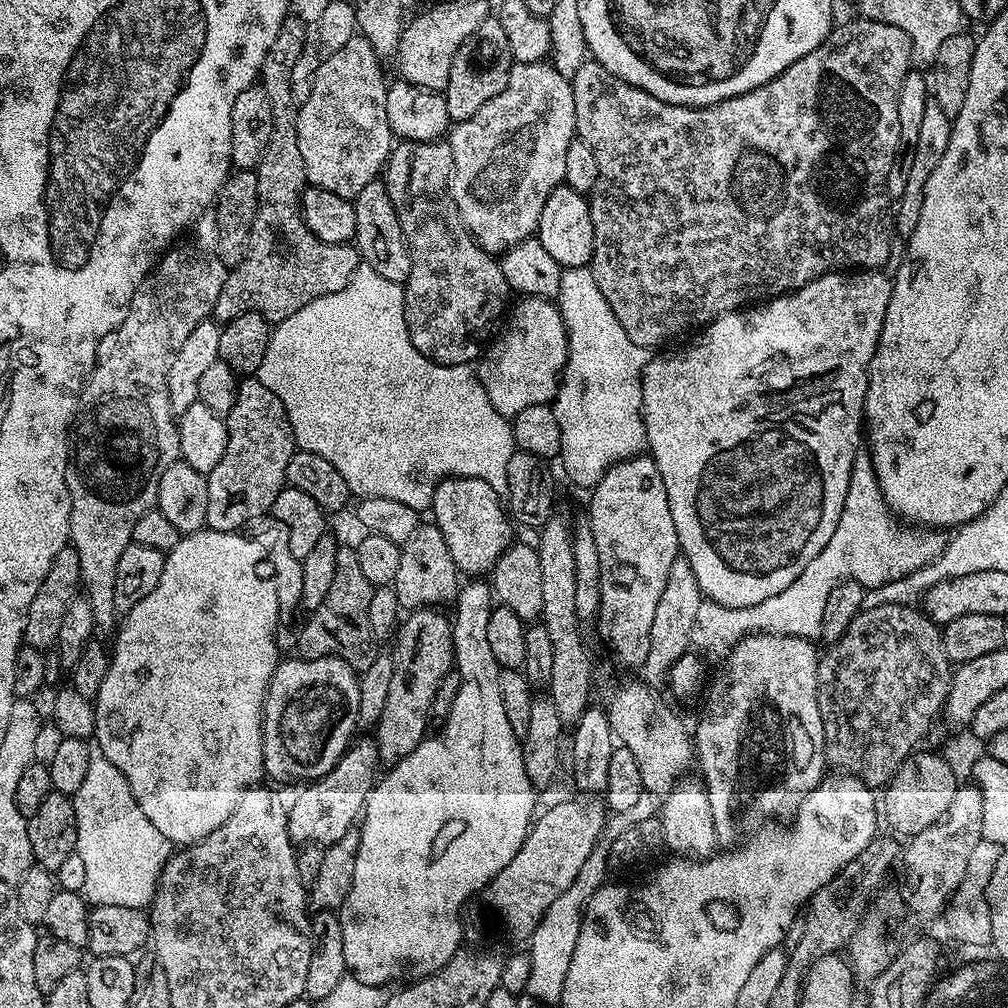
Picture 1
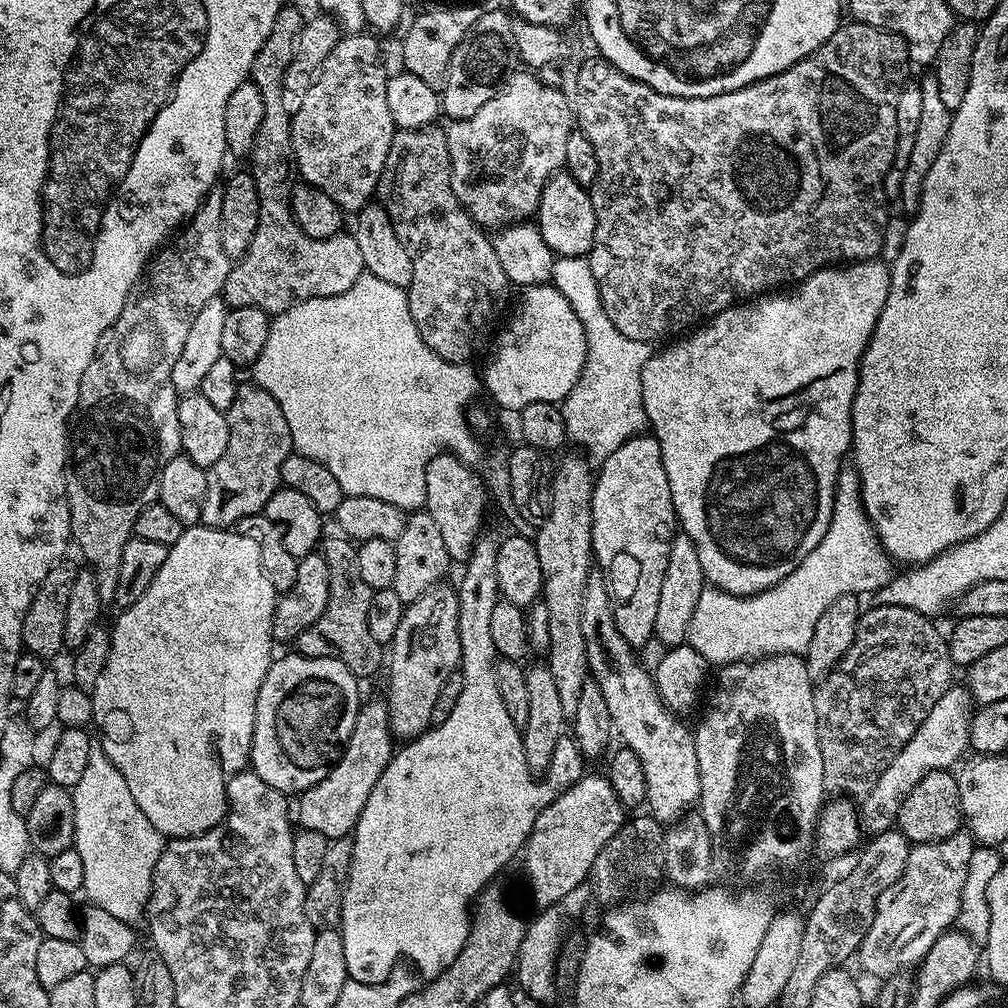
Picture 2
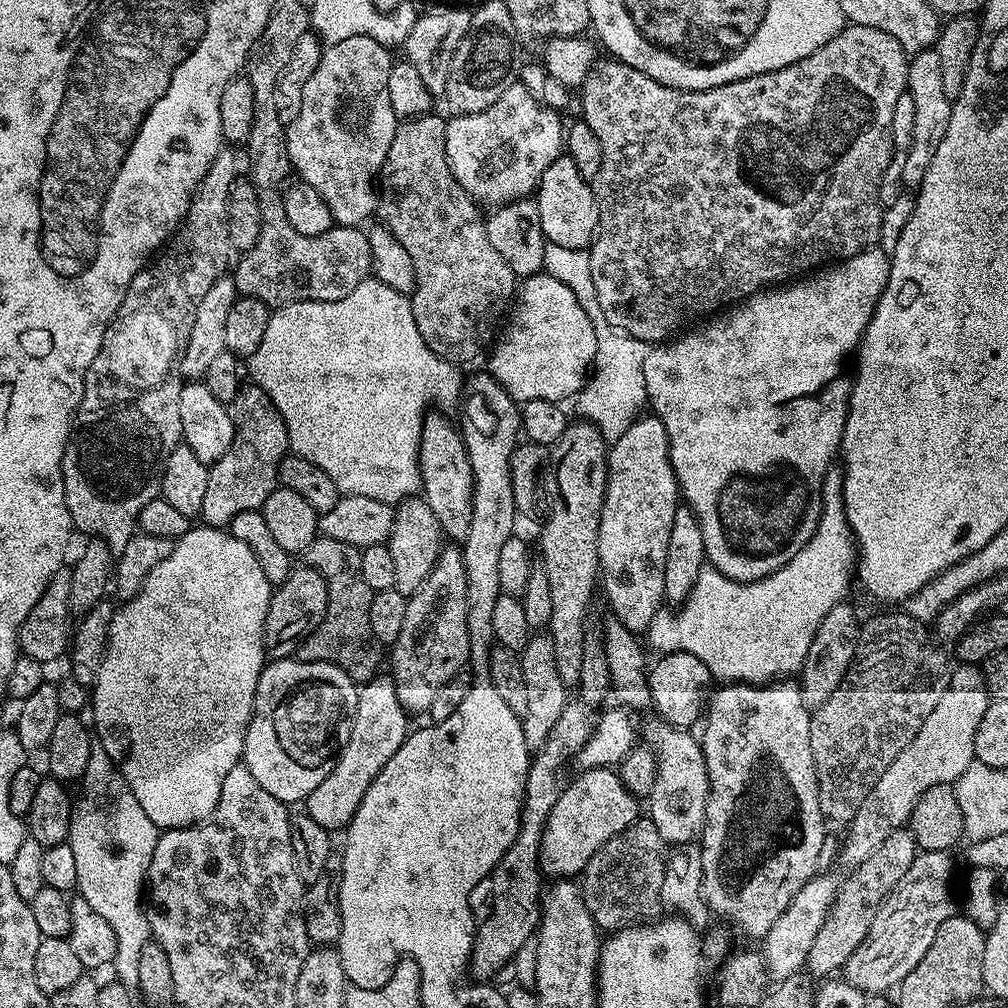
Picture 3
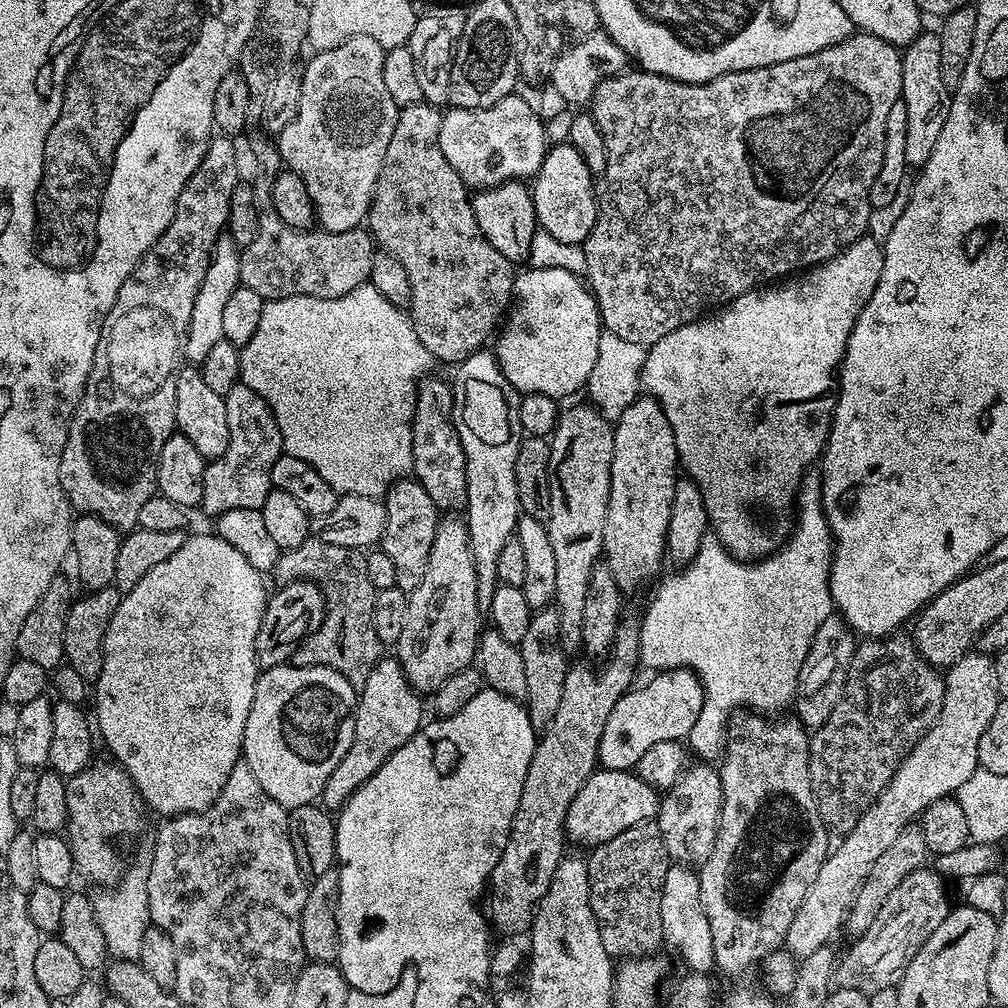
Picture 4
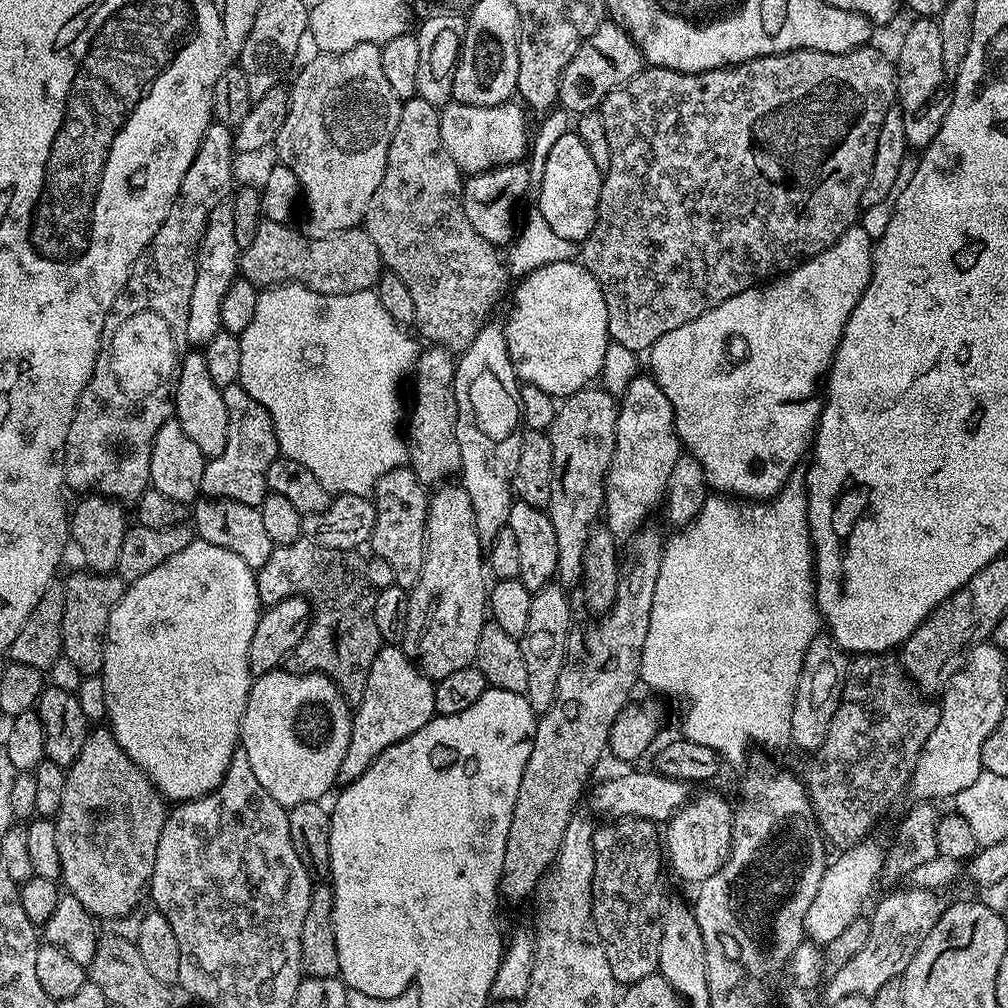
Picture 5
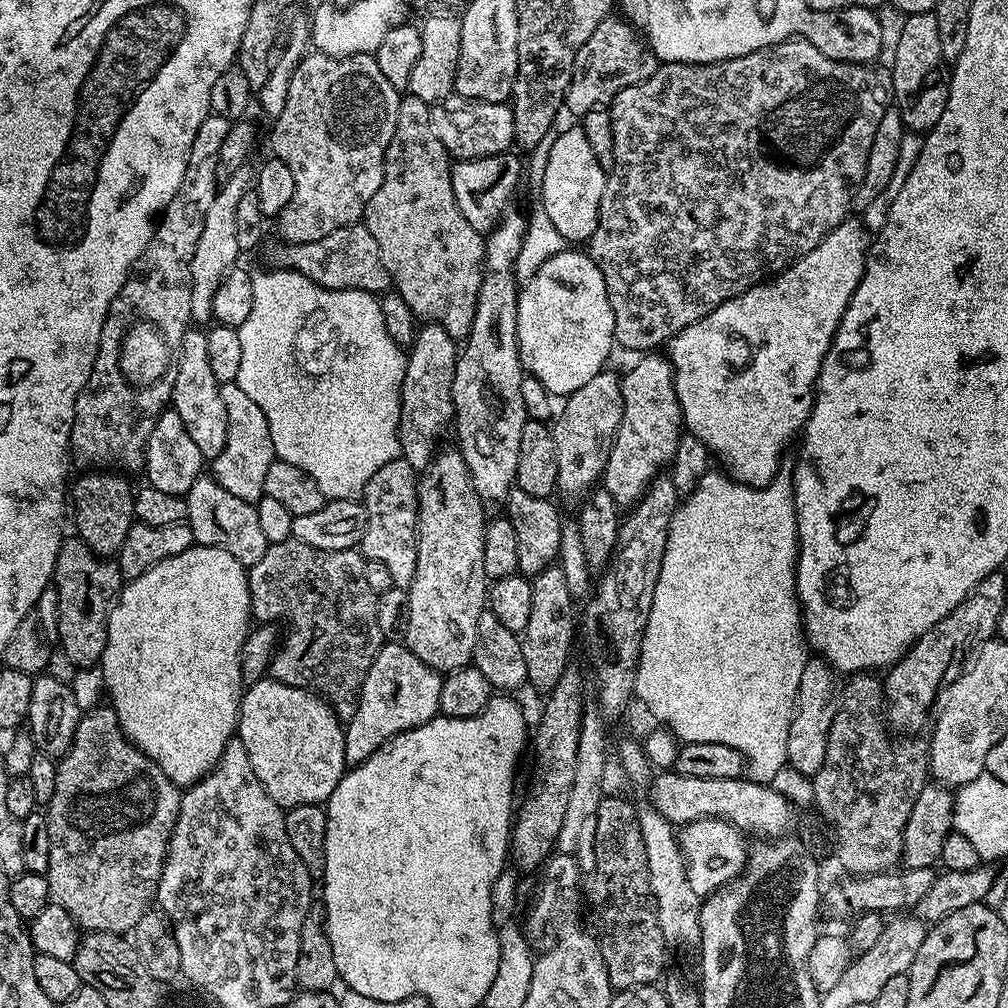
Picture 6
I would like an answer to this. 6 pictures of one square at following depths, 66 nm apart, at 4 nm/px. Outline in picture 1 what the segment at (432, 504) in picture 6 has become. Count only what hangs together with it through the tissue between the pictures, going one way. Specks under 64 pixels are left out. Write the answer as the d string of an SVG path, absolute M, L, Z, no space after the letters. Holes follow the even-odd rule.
M435 607L417 608L409 615L412 616L409 620L407 617L399 625L395 633L396 652L392 661L394 678L390 678L390 694L386 697L382 718L374 729L376 749L385 765L395 764L426 739L436 688L442 678L453 671L452 622L440 612L443 611Z

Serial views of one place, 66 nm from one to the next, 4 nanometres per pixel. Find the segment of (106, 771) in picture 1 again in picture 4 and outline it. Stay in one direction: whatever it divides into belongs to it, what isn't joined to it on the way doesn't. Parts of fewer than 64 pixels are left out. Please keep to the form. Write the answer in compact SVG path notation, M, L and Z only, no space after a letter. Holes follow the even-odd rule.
M145 846L136 856L136 864L127 865L126 871L111 886L91 897L92 909L98 926L106 938L109 957L118 960L139 961L142 950L142 934L150 927L148 919L148 875L152 865L151 847Z

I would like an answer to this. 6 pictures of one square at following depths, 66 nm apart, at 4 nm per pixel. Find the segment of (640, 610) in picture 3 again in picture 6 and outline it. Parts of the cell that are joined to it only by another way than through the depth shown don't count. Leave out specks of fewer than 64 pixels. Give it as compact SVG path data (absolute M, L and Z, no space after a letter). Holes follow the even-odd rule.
M644 354L628 373L623 373L622 422L606 462L602 487L614 498L617 508L631 509L648 491L652 481L671 465L684 428L684 415L672 381L672 363L664 354Z

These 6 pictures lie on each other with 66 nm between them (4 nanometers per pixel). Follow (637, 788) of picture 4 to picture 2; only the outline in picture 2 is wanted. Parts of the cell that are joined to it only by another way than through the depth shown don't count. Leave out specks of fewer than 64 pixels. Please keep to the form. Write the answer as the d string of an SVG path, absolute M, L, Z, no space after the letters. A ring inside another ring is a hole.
M585 774L576 784L541 812L537 812L532 832L522 852L524 872L532 887L532 900L537 909L551 909L559 905L564 895L592 875L592 867L606 842L618 834L624 825L626 809L614 794L607 775Z

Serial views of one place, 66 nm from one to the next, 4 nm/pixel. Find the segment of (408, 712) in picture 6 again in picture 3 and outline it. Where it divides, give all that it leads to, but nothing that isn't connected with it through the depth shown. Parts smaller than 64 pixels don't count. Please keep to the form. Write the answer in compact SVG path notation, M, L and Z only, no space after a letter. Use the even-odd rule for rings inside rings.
M377 674L366 684L359 685L360 701L354 714L354 726L350 726L350 738L340 755L336 757L334 770L308 795L306 814L318 822L318 826L329 830L347 829L354 818L370 782L378 778L382 766L398 754L398 746L407 738L410 725L409 713L398 698L396 683L387 675Z

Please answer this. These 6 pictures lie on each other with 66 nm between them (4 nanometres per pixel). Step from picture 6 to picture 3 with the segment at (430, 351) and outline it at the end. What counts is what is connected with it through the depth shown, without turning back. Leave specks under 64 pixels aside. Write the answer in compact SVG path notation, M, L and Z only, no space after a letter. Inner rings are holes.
M439 411L425 415L420 431L420 486L423 498L430 510L434 510L434 518L438 518L445 537L452 542L462 542L470 530L474 486L472 467L459 427L436 412Z

